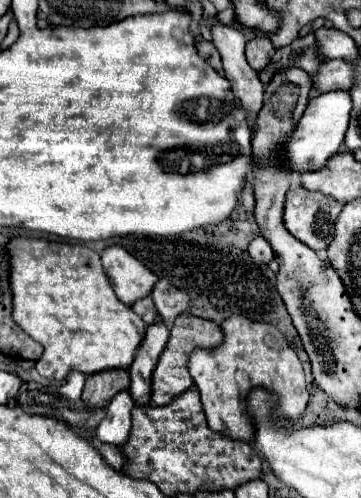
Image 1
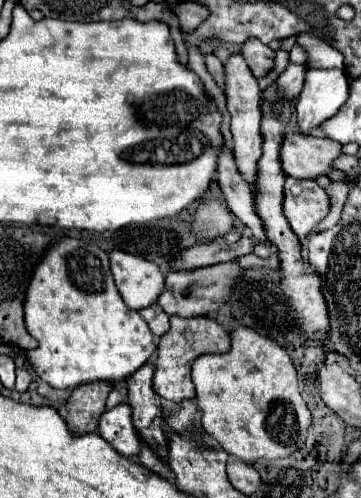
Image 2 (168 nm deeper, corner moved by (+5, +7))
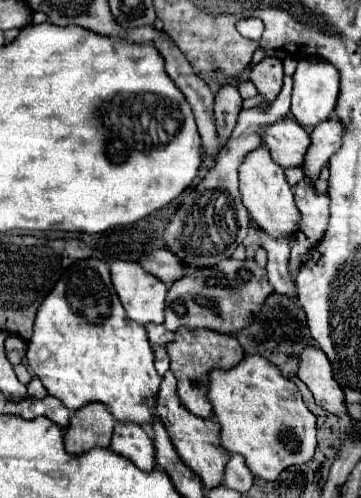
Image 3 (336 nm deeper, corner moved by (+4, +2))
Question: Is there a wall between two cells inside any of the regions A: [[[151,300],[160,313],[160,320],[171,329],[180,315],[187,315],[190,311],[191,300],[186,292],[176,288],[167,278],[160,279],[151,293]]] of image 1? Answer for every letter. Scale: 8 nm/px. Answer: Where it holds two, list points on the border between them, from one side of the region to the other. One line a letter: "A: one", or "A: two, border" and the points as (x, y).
A: one

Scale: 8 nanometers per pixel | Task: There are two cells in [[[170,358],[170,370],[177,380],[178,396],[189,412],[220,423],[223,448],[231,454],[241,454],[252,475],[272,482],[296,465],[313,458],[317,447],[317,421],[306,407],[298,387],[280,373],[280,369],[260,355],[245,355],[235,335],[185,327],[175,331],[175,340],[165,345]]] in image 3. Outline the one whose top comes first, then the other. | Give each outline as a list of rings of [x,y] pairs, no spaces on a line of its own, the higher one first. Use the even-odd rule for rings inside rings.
[[[185,327],[175,331],[175,340],[165,345],[170,358],[170,370],[177,380],[178,396],[189,412],[201,418],[214,417],[214,409],[208,399],[208,384],[210,372],[215,369],[231,370],[245,358],[245,350],[235,335],[225,335],[219,332],[198,329],[190,330]]]
[[[245,355],[231,370],[210,372],[208,399],[221,426],[222,447],[231,454],[241,454],[252,475],[267,482],[314,456],[317,421],[302,398],[294,382],[260,355]]]

